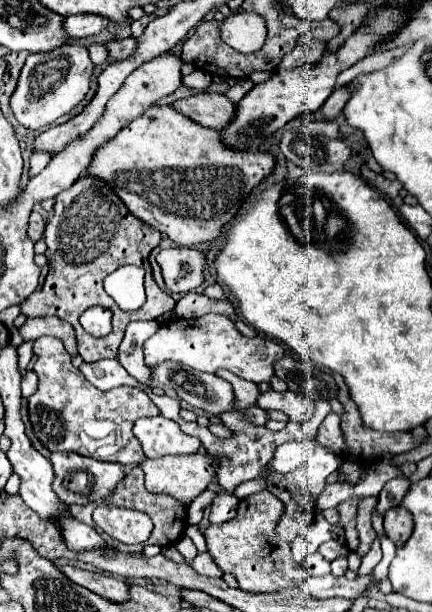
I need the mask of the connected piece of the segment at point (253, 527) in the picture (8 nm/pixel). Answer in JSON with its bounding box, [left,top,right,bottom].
[205,489,305,593]

